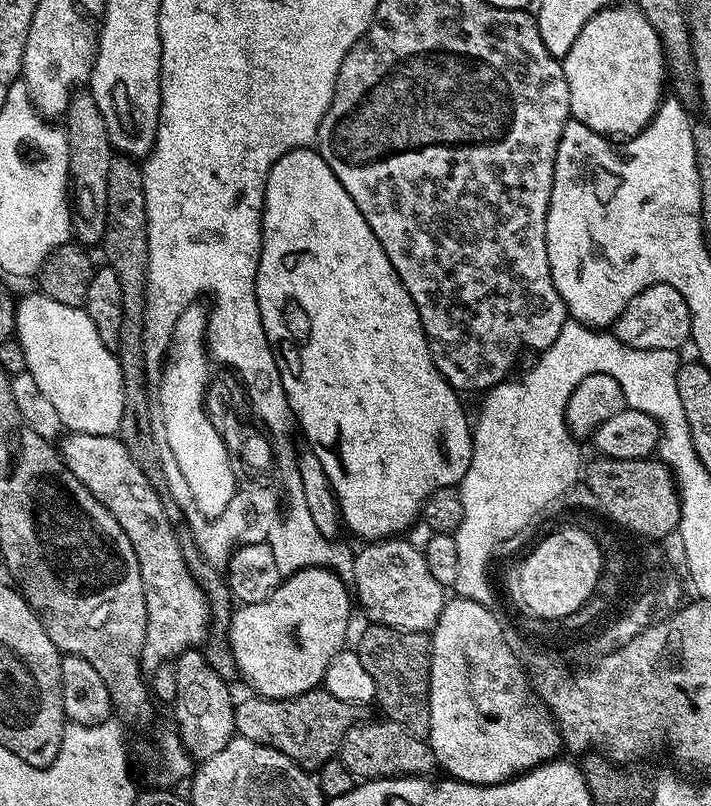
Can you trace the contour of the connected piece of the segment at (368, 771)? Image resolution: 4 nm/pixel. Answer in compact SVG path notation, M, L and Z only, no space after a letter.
M387 718L380 720L365 719L359 724L350 726L340 743L338 758L354 778L361 781L386 780L390 776L423 776L427 777L436 764L432 747L423 736L410 734L406 726Z

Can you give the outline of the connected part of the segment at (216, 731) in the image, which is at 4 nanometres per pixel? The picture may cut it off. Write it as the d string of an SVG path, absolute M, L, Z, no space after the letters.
M189 650L180 653L174 661L177 672L177 698L175 731L180 733L180 740L193 761L209 760L218 750L222 750L232 741L236 731L234 726L234 699L228 693L229 681L223 680L206 662L203 651Z

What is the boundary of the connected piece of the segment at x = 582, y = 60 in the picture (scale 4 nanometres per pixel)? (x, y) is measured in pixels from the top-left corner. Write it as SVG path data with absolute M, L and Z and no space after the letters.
M631 3L628 4L616 4L604 8L600 12L590 17L586 22L586 26L582 26L582 30L576 36L571 37L570 43L572 44L568 48L568 53L562 56L562 63L564 66L564 73L566 74L566 82L568 83L568 89L570 90L570 106L568 111L571 119L578 121L580 124L590 126L590 130L599 132L601 136L607 136L609 138L631 138L636 133L641 132L649 122L652 121L652 116L660 109L661 100L666 96L666 61L664 59L664 47L660 41L660 36L656 32L656 28L650 24L644 17L643 13L636 6Z

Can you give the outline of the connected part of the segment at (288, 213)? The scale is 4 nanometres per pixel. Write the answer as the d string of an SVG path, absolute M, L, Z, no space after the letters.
M311 147L296 148L280 156L273 164L268 175L268 185L264 195L264 218L260 238L260 265L256 271L256 307L259 327L264 329L268 345L276 359L276 365L282 378L282 386L286 390L291 415L295 423L300 423L304 436L308 439L307 447L322 462L322 470L326 470L326 478L330 478L332 492L339 505L339 515L345 529L354 535L361 536L361 541L375 542L399 537L407 533L409 528L422 516L424 499L434 490L451 488L459 485L466 474L472 457L472 428L470 416L464 413L460 405L461 393L446 382L444 375L434 366L434 358L430 354L428 339L420 321L418 310L406 290L406 286L398 278L394 266L390 266L390 258L386 258L386 250L374 238L374 230L362 218L358 206L346 194L342 182L326 166L319 151Z

